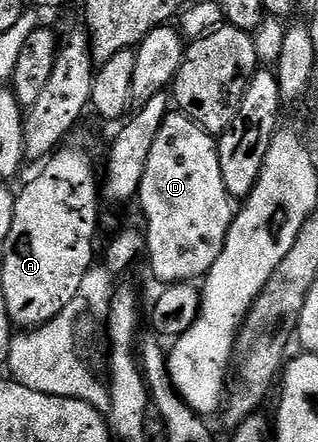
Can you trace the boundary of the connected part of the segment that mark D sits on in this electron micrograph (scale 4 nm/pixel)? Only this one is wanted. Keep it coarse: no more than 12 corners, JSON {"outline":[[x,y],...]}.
{"outline":[[170,112],[139,203],[161,284],[204,279],[233,223],[217,143]]}

